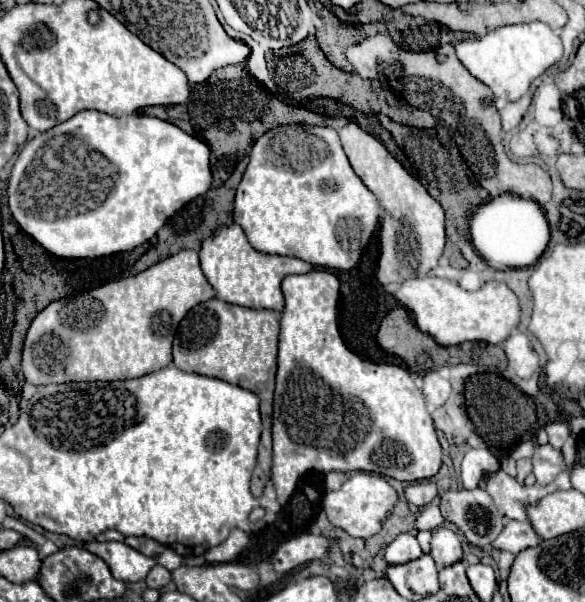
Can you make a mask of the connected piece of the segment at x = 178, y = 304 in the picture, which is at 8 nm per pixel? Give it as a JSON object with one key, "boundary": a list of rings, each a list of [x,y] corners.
{"boundary":[[[180,250],[144,272],[128,278],[120,278],[108,284],[102,284],[90,292],[54,300],[32,320],[24,348],[22,348],[22,374],[30,384],[52,384],[52,382],[112,382],[138,378],[148,372],[160,370],[172,362],[172,338],[186,316],[186,312],[214,298],[214,288],[206,280],[198,252]]]}

